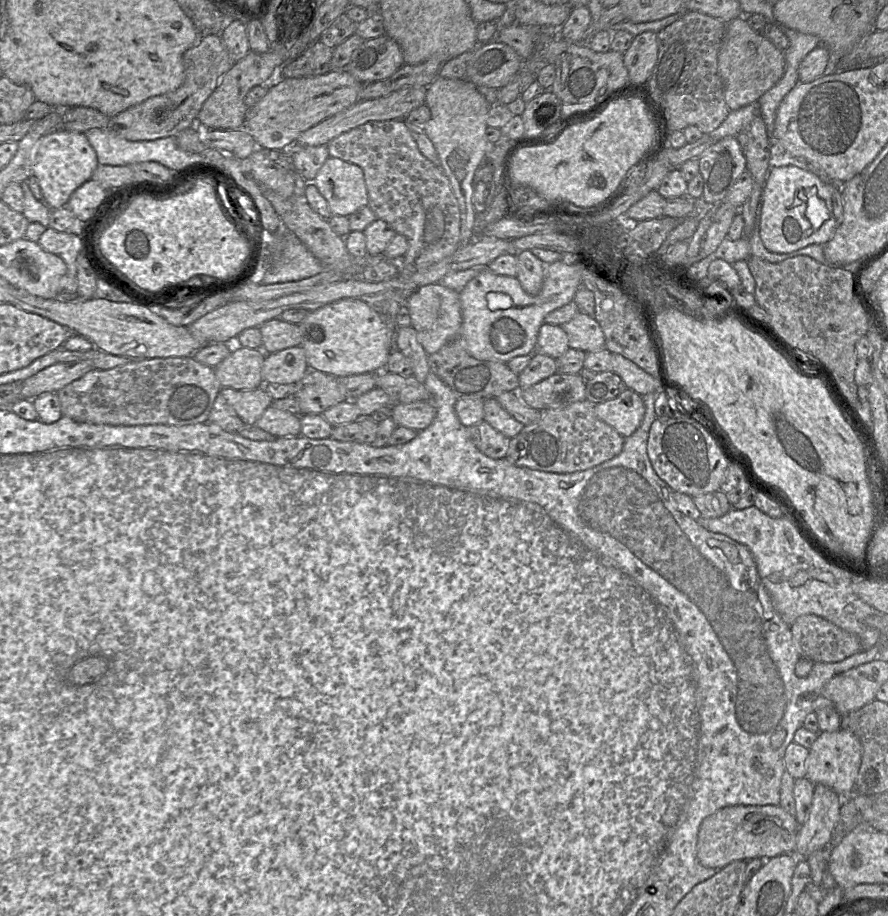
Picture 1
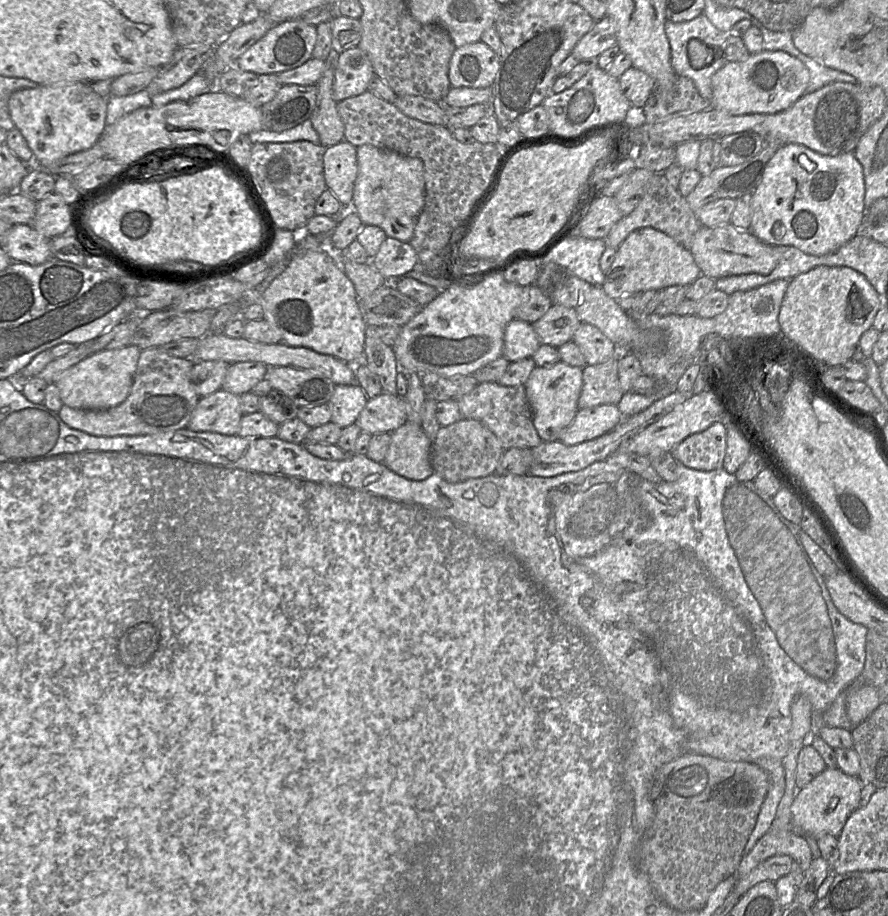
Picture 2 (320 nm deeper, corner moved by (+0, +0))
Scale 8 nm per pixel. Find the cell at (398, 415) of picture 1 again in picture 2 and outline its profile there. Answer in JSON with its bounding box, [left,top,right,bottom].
[355,393,407,435]

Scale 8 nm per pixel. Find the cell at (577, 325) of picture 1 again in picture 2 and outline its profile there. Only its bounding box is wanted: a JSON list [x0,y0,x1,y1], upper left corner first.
[531,304,581,348]

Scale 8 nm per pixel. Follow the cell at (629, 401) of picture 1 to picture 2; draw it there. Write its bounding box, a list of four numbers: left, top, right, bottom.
[558,404,621,446]

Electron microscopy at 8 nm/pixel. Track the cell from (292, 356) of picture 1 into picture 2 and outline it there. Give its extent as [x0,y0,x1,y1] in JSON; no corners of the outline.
[222,362,269,396]

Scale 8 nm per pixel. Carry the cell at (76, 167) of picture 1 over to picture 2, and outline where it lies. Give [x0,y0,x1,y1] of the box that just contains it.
[8,82,107,167]

